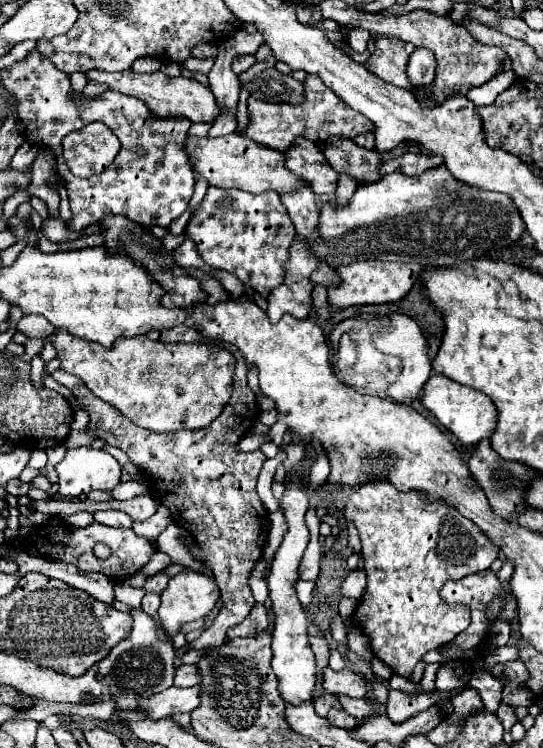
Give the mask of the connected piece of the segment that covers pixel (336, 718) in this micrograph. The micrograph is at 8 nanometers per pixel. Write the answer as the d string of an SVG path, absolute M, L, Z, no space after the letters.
M332 709L328 713L328 721L334 725L334 727L342 727L342 729L354 729L358 725L356 719L352 719L352 715L348 715L346 711L342 709Z

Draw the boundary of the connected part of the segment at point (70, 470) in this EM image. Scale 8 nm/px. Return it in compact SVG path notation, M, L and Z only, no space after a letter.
M92 447L66 451L56 473L62 497L80 497L94 489L112 491L120 483L120 463L110 453Z

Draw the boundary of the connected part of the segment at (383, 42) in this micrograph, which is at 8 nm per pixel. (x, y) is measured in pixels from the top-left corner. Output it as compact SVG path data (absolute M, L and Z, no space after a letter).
M386 35L374 37L374 43L376 43L376 49L366 61L366 69L390 85L412 89L412 93L418 95L418 99L426 99L426 93L422 93L418 87L412 87L406 75L408 57L416 47L412 43L400 41L396 37L386 37Z

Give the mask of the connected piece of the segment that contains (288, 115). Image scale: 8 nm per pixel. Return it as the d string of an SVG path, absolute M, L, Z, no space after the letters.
M308 75L304 81L304 103L300 105L286 105L286 103L262 103L258 99L248 99L248 111L250 111L250 123L244 135L248 139L254 139L258 143L264 143L270 149L286 151L294 139L304 137L312 143L326 143L332 137L344 137L354 139L360 133L372 131L372 121L358 111L352 111L340 97L334 95L332 89L324 85L324 81L316 75Z

